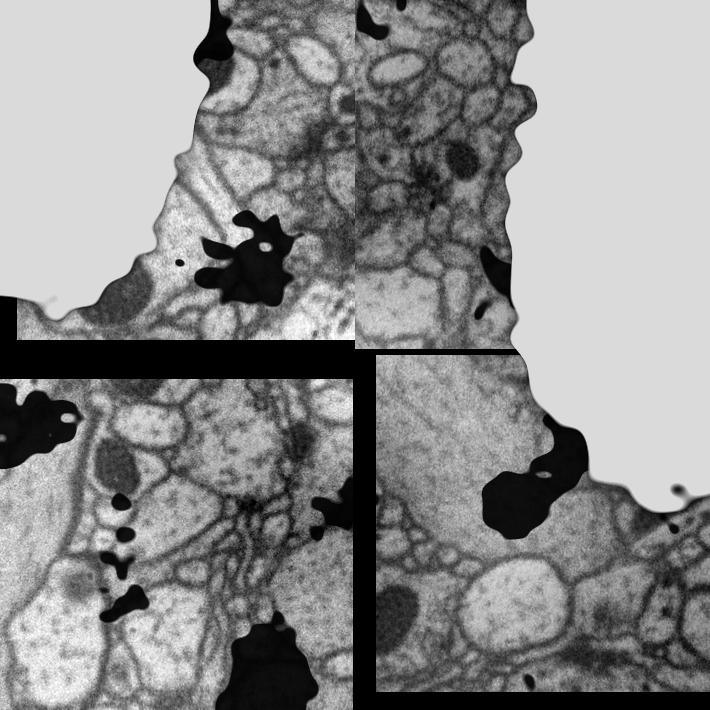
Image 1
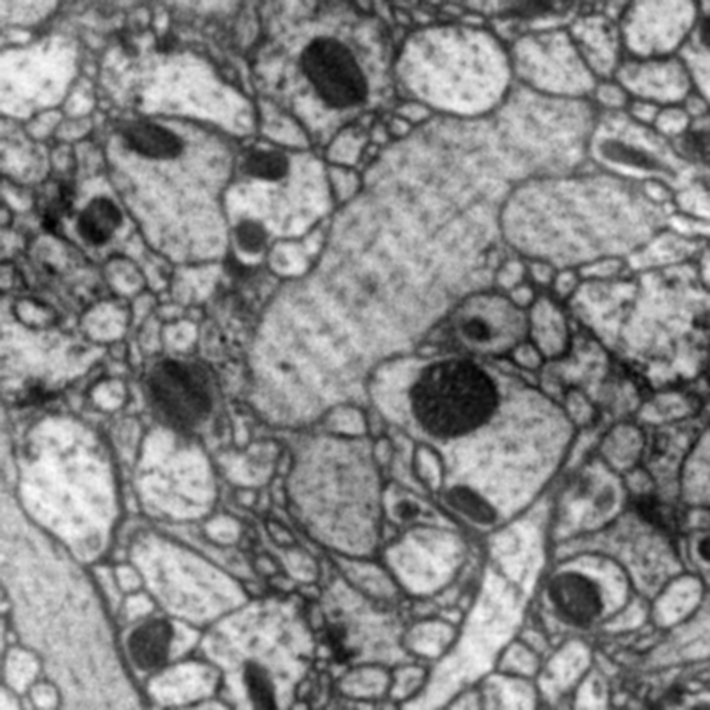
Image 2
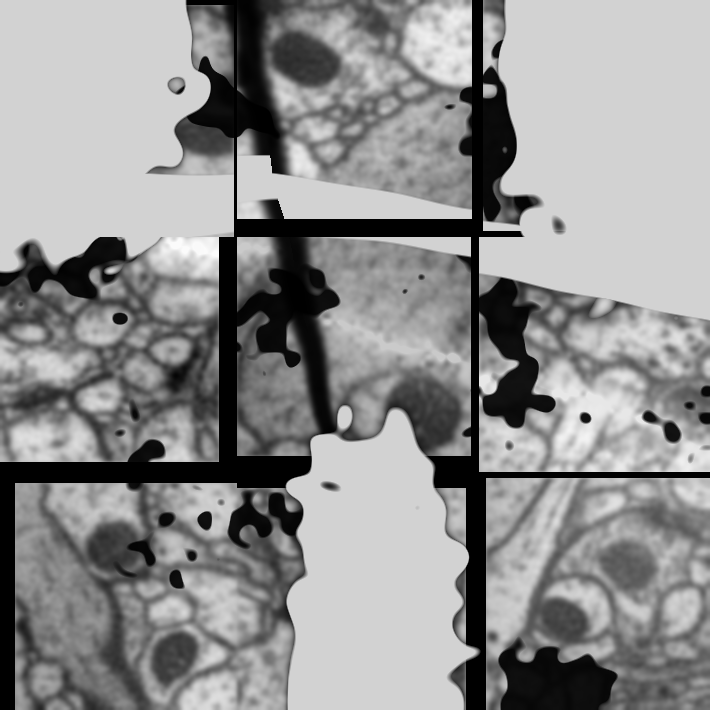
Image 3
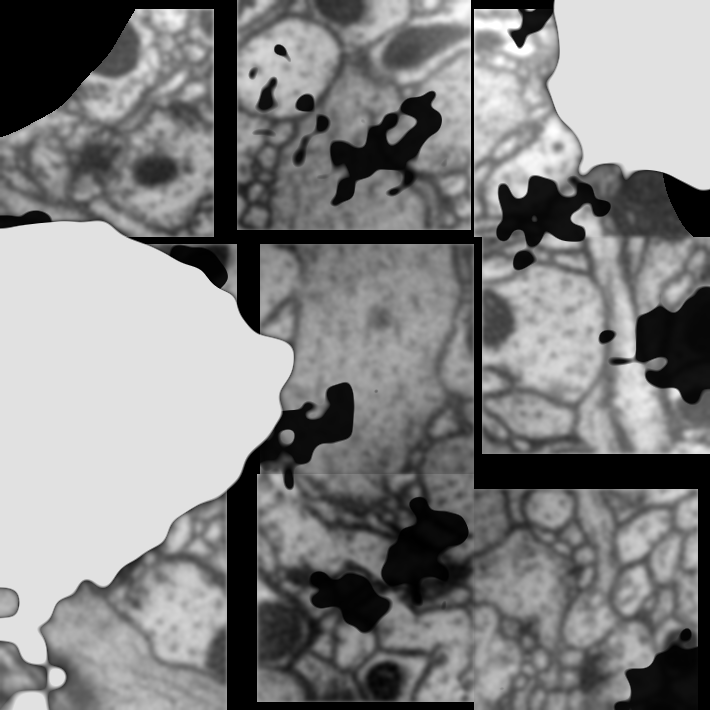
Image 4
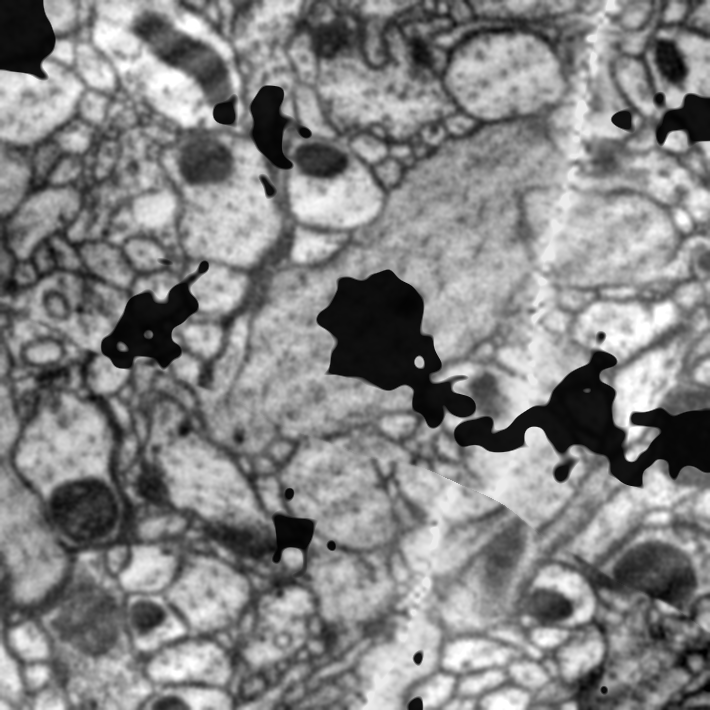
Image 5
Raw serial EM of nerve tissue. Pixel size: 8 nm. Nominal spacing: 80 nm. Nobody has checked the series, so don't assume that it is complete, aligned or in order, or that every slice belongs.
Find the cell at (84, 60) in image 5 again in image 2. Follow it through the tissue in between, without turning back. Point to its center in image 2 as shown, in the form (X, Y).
(81, 101)

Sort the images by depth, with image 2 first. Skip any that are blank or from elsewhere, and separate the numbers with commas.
2, 1, 3, 4, 5

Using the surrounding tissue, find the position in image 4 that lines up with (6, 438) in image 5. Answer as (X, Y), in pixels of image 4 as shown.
(135, 642)

